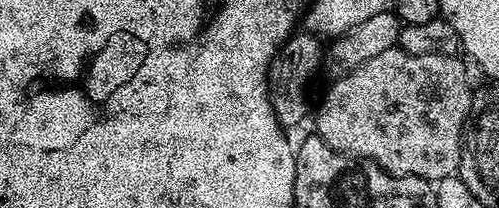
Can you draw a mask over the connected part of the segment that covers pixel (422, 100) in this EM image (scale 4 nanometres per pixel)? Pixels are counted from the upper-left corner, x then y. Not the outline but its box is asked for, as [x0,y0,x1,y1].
[315,47,474,183]

